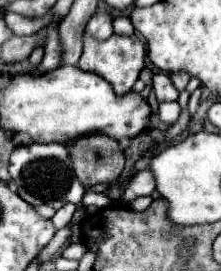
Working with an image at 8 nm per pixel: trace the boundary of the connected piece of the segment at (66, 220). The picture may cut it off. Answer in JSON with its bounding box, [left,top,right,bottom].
[52,204,74,228]

